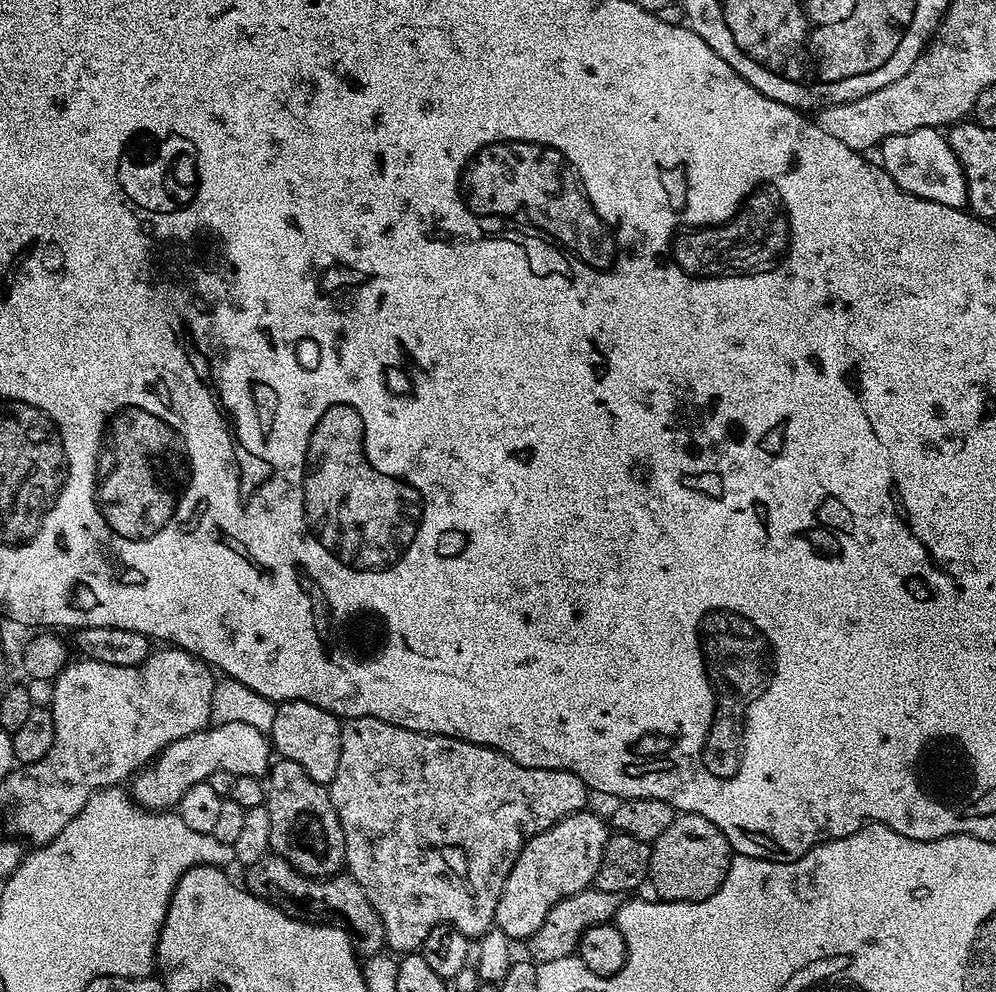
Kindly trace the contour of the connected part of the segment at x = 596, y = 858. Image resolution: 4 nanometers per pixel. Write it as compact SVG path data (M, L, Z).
M581 810L573 816L562 818L554 826L542 830L538 835L531 836L522 846L510 874L506 878L506 886L502 886L502 898L498 898L495 927L502 930L513 942L527 942L542 926L546 914L562 902L562 898L570 898L570 894L578 894L583 888L589 887L598 874L598 866L602 862L602 850L610 835L610 828L589 810Z

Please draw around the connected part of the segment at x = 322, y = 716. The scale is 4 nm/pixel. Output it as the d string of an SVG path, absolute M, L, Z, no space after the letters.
M285 700L276 704L270 743L283 759L298 762L298 766L302 766L302 770L306 770L314 782L328 786L334 774L338 774L341 727L341 721L333 712L317 704L305 700Z

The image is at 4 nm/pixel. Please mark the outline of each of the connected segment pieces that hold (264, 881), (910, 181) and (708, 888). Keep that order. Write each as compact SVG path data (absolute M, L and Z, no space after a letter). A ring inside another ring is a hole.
M269 854L258 858L258 862L247 865L248 872L242 879L243 887L254 893L258 898L268 900L271 904L277 905L289 914L294 914L298 896L326 896L326 902L344 902L344 912L339 919L346 925L347 931L354 937L359 951L364 954L380 954L385 951L384 927L382 918L373 904L368 902L368 896L356 879L347 874L337 874L327 877L332 886L326 886L326 878L313 878L304 876L290 862L286 862L280 856ZM348 923L348 924L347 924ZM361 948L361 949L360 949Z
M919 128L913 132L891 136L879 145L879 152L884 171L890 174L890 178L894 178L903 192L933 200L942 206L968 208L968 183L964 171L954 150L948 145L947 135L941 129Z
M693 812L677 814L663 834L651 845L648 880L657 897L662 900L705 900L722 886L730 870L733 851L728 839L714 822Z

